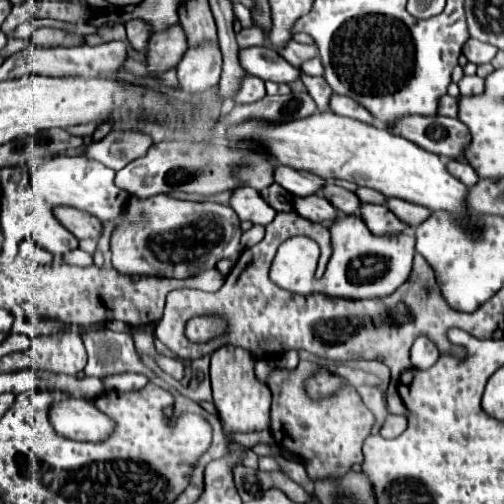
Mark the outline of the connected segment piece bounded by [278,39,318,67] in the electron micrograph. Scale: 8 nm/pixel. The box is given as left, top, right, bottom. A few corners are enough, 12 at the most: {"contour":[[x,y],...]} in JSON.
{"contour":[[292,39],[280,53],[290,65],[318,55],[318,45],[300,45]]}

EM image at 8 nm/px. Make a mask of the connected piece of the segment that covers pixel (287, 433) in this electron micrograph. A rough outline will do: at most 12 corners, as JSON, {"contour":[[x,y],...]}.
{"contour":[[316,363],[270,373],[270,433],[312,481],[364,461],[374,415],[352,385],[312,399]]}

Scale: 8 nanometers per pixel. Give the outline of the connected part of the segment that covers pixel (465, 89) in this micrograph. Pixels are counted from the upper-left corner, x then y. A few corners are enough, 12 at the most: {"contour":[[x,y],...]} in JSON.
{"contour":[[464,75],[458,81],[462,95],[484,91],[484,79]]}

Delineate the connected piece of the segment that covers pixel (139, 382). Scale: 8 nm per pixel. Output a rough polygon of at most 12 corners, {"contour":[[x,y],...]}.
{"contour":[[112,375],[106,391],[138,391],[148,383],[144,375]]}

